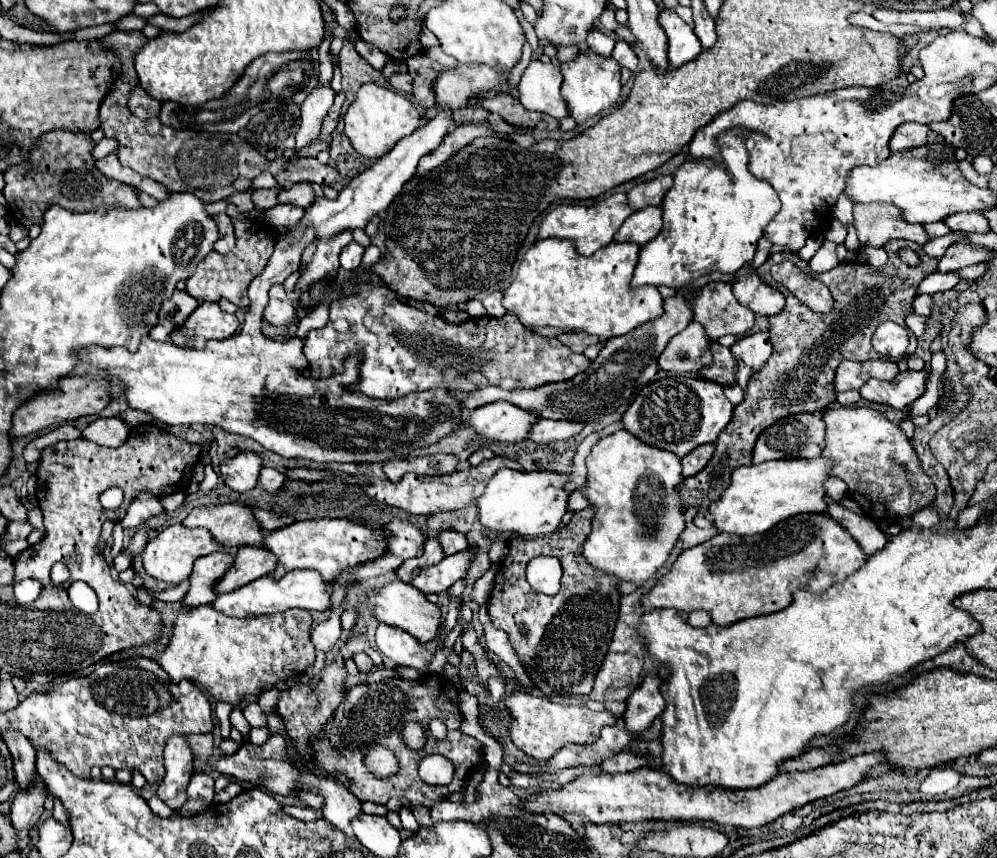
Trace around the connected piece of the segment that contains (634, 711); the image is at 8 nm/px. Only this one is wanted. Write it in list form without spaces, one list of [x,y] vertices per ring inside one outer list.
[[[650,672],[628,698],[624,720],[628,730],[634,734],[634,738],[646,728],[650,728],[652,720],[660,716],[662,710],[666,708],[666,700],[660,692],[660,686],[662,686],[662,678],[656,672]]]

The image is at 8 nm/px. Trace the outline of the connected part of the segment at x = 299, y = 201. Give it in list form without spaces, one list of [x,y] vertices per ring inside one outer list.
[[[294,184],[292,188],[282,190],[282,192],[278,194],[278,202],[280,202],[280,204],[286,202],[286,204],[302,206],[302,208],[308,208],[314,200],[316,200],[316,194],[314,194],[312,184]]]

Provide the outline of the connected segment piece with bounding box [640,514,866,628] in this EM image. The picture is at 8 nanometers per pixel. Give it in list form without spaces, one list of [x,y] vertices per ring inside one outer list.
[[[800,514],[776,524],[770,532],[758,536],[736,536],[716,534],[714,538],[684,550],[672,564],[670,572],[664,574],[658,584],[642,596],[644,610],[654,608],[676,608],[684,614],[692,610],[706,610],[716,626],[732,626],[734,622],[754,618],[760,614],[772,614],[784,610],[792,602],[792,592],[806,588],[814,594],[824,594],[832,584],[844,582],[866,562],[866,554],[856,540],[828,514]]]

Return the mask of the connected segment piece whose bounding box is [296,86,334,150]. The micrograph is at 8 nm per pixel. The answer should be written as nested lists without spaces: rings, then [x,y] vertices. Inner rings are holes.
[[[316,86],[308,98],[302,102],[302,126],[296,132],[296,150],[306,148],[310,142],[318,140],[322,120],[334,102],[332,86]]]

